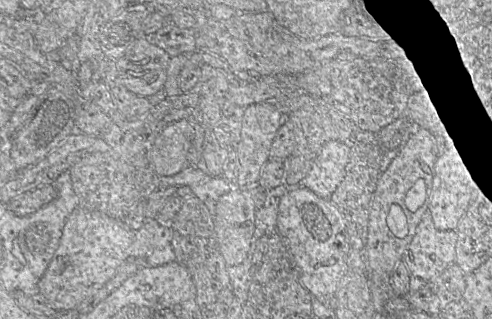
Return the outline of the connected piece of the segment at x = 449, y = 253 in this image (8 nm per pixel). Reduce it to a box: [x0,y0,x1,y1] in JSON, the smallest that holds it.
[402,210,457,281]

